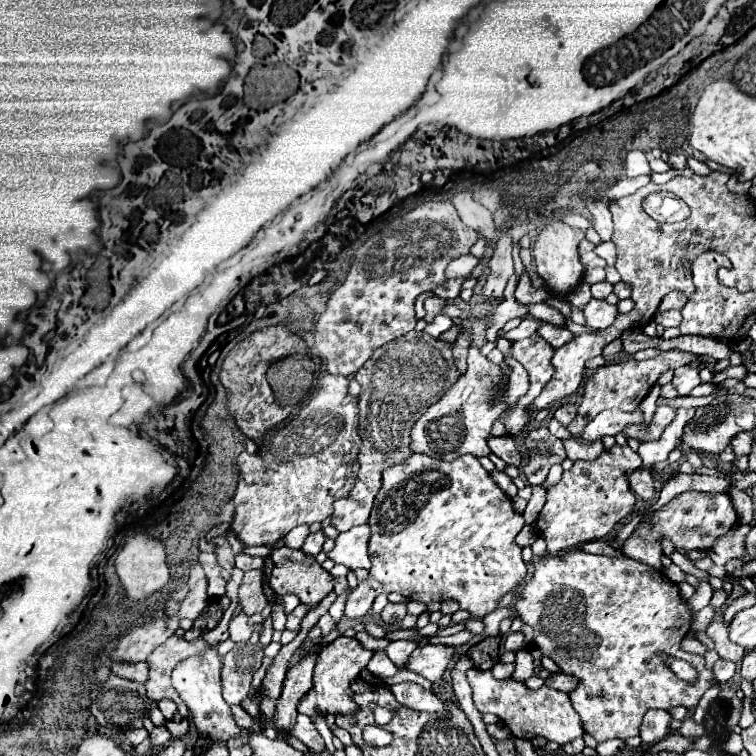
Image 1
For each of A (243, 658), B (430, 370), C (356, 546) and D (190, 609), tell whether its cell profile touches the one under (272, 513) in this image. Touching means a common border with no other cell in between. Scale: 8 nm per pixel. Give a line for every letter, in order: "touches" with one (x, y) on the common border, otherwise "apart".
A: apart
B: touches (359, 434)
C: apart
D: apart

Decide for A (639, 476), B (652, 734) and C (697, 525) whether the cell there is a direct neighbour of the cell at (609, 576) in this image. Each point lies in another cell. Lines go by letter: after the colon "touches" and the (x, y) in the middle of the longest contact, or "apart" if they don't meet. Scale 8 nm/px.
A: apart
B: touches (644, 716)
C: touches (641, 561)

